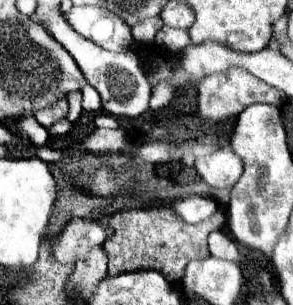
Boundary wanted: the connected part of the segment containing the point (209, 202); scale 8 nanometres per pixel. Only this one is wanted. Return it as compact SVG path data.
M189 196L189 198L175 200L171 204L171 210L175 212L175 216L185 220L187 224L195 224L209 218L217 210L217 202L205 196Z

